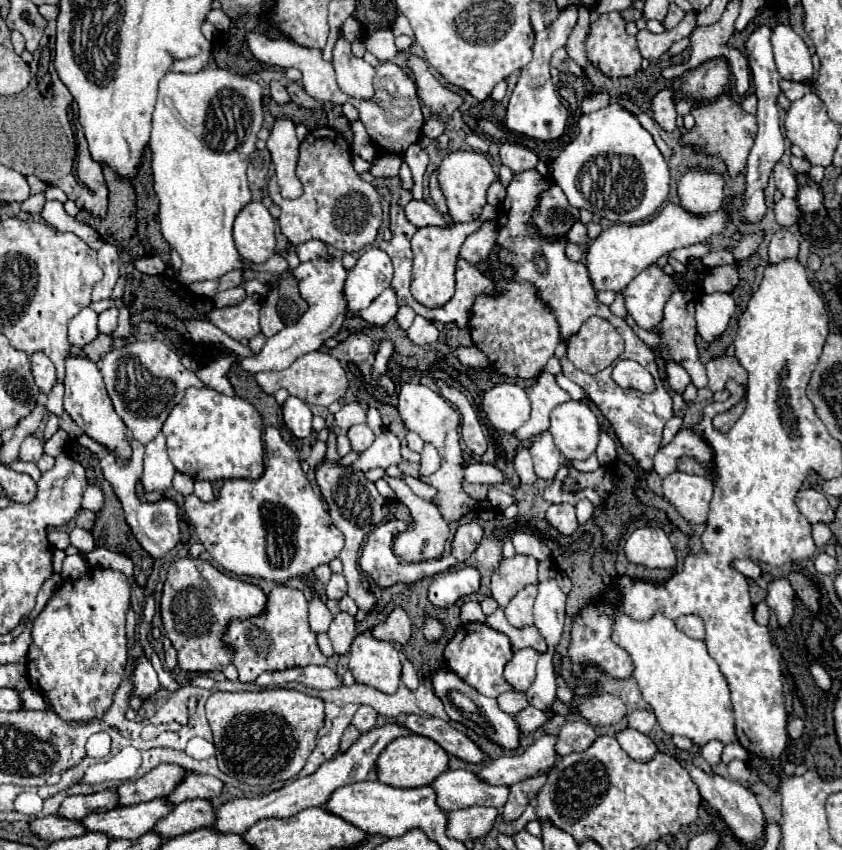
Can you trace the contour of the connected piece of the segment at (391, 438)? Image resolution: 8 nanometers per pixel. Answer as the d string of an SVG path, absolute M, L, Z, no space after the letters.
M386 429L382 435L374 439L374 443L366 451L360 453L360 457L350 465L350 469L356 469L356 471L368 471L374 467L386 469L388 465L398 465L400 461L402 461L400 441L394 433Z

